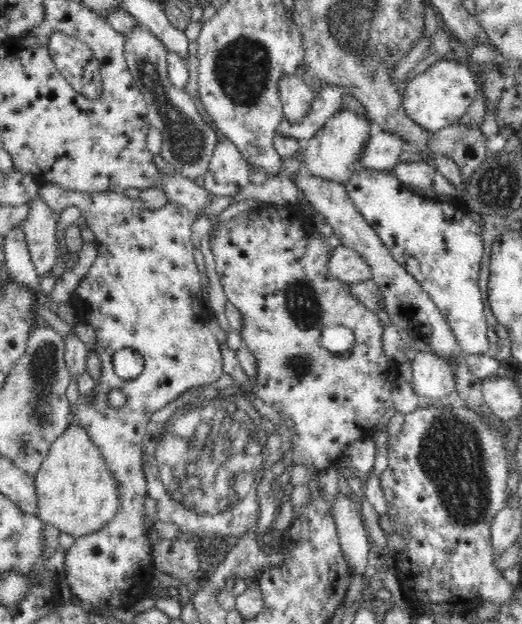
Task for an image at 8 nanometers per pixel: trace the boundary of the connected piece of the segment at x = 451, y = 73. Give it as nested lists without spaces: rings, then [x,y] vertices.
[[[441,60],[419,75],[411,75],[401,85],[403,107],[407,115],[430,134],[459,122],[471,104],[479,97],[475,79],[476,68],[469,62]]]

